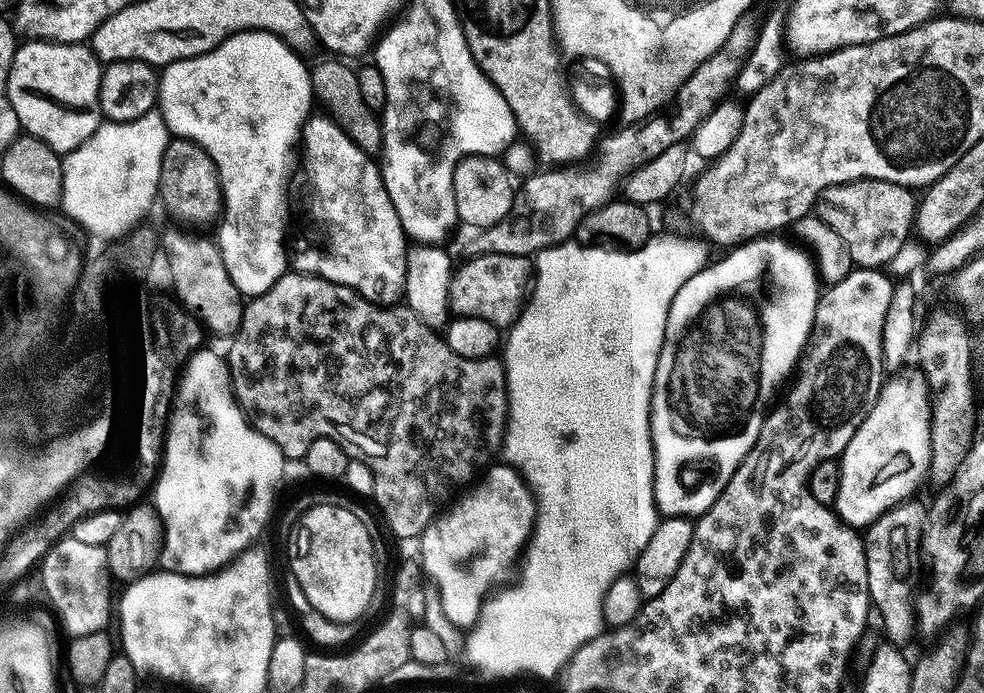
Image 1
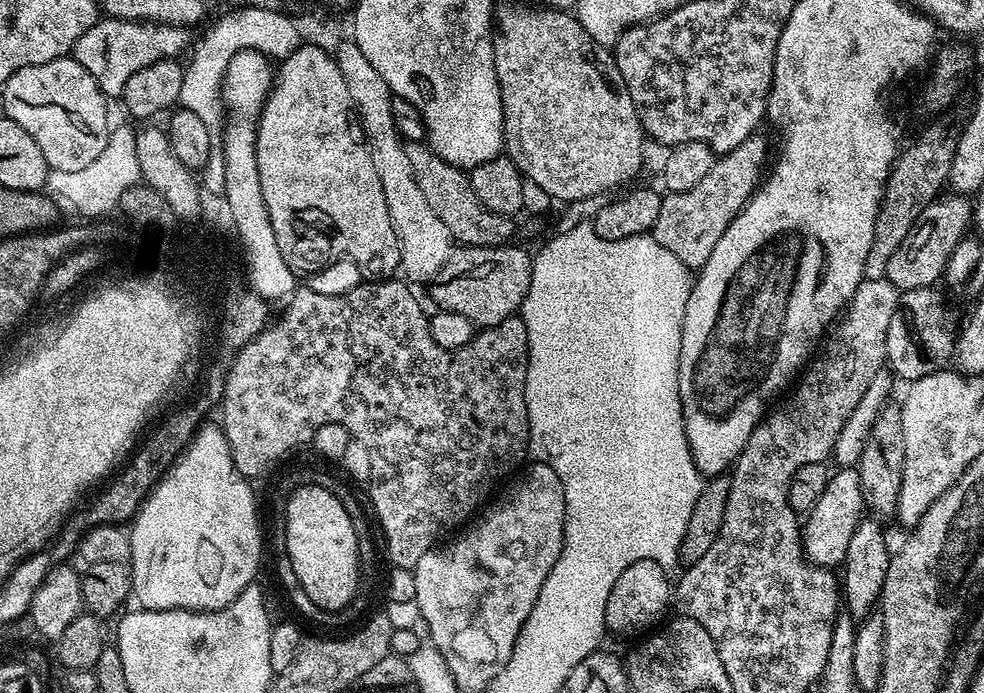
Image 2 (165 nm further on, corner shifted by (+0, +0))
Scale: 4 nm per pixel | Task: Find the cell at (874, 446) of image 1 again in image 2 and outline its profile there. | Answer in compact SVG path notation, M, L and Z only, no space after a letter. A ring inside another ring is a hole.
M855 467L844 468L841 472L833 471L829 475L826 490L822 490L822 498L818 498L818 506L814 506L814 510L807 513L802 524L805 556L812 563L829 570L843 565L846 549L850 546L850 537L860 525L865 508L859 471Z

